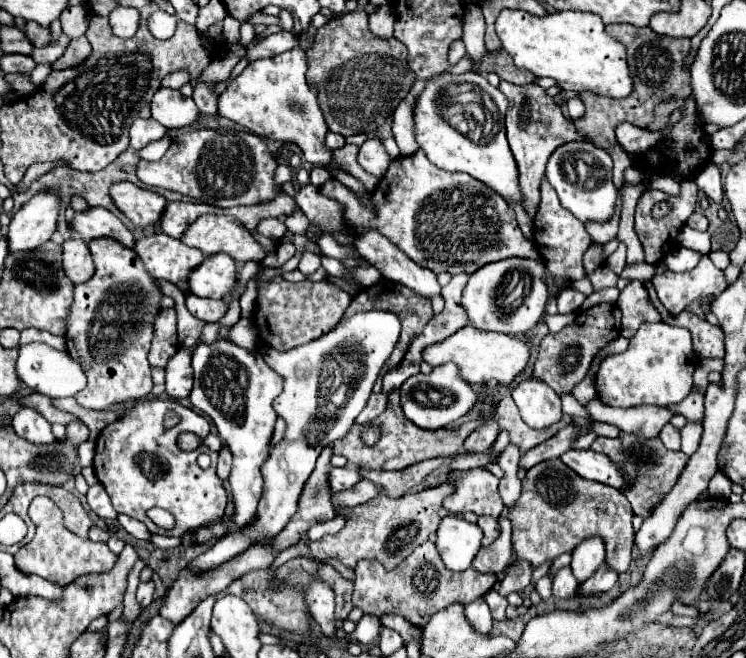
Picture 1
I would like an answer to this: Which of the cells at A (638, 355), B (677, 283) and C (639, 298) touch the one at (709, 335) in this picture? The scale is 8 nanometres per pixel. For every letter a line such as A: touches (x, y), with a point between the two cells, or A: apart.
A: touches (688, 331)
B: touches (662, 302)
C: touches (652, 302)

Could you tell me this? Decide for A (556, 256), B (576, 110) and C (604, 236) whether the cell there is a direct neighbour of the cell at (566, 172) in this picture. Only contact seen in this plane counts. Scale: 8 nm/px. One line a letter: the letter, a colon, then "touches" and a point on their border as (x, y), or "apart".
A: touches (560, 202)
B: apart
C: touches (610, 218)

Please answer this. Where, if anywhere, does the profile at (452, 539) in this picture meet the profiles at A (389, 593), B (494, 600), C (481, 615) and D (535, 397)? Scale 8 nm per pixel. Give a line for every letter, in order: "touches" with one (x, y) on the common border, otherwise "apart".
A: touches (445, 565)
B: apart
C: apart
D: apart

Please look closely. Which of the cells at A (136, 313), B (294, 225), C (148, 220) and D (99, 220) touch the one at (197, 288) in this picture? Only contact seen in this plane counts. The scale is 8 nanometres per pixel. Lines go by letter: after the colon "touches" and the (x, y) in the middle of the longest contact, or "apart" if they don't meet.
A: apart
B: apart
C: apart
D: apart

